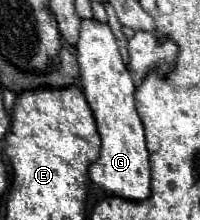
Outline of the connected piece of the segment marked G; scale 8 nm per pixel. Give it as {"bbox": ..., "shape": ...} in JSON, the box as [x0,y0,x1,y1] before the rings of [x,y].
{"bbox":[75,20,151,202],"shape":[[[83,20],[81,36],[75,48],[81,90],[93,112],[97,132],[101,136],[101,152],[89,168],[89,180],[107,196],[135,202],[145,200],[151,194],[149,154],[145,148],[143,124],[135,110],[135,84],[131,72],[121,60],[115,36],[107,24],[101,24],[97,20]]]}

